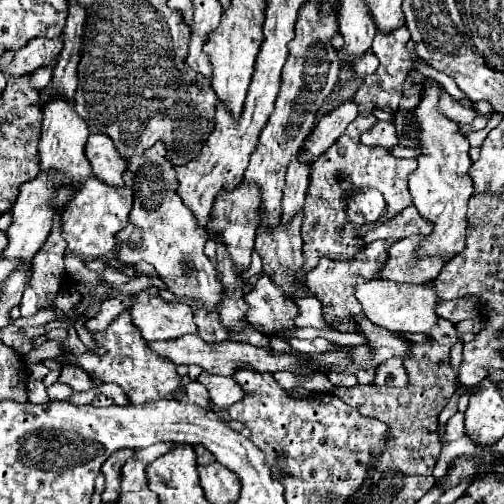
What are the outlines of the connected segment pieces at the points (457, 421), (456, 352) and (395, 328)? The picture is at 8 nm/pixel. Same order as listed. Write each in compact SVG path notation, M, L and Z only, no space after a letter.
M455 414L445 425L444 443L455 441L465 435L464 414Z
M459 339L453 347L451 347L451 369L459 371L461 367L461 361L463 361L463 339Z
M367 281L357 285L357 299L361 299L365 317L393 333L429 333L437 325L437 291L431 285L411 285L397 281Z

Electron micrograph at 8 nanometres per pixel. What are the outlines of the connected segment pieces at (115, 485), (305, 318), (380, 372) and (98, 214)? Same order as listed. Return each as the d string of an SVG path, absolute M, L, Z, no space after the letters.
M121 449L117 453L113 453L101 467L101 473L105 477L105 493L101 495L101 499L105 503L117 499L117 489L119 489L119 475L121 475L121 465L125 465L125 461L131 457L131 451L129 455L125 455L127 449Z
M307 295L303 299L293 299L293 301L299 307L299 315L295 317L297 327L315 327L315 329L325 327L322 316L322 303L317 297Z
M391 357L389 361L381 363L377 367L373 385L395 385L395 387L405 387L407 385L407 373L403 367L403 359Z
M129 171L123 173L123 183L125 183L123 187L107 185L107 183L99 181L95 175L85 179L85 183L71 195L67 205L59 213L61 233L63 233L63 239L67 241L67 251L83 257L99 259L117 247L115 233L121 231L123 227L127 227L129 213L133 209L131 179L133 179L133 175Z

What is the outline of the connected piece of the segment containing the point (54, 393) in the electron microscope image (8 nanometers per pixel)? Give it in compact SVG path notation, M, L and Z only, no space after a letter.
M53 383L49 389L47 389L47 393L49 393L49 397L53 399L53 401L67 401L69 399L69 395L73 393L73 389L69 387L69 385L65 385L65 383Z

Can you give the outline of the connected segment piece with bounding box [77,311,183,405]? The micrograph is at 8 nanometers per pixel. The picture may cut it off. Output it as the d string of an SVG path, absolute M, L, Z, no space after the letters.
M123 311L117 319L113 319L113 323L105 331L93 333L93 341L107 353L99 355L93 349L87 349L85 353L77 355L77 367L85 369L93 379L99 379L103 383L117 383L125 391L129 403L141 405L159 399L175 399L175 393L183 391L181 375L177 373L173 361L149 349L147 341L133 325L129 311Z

